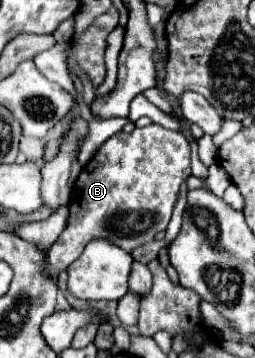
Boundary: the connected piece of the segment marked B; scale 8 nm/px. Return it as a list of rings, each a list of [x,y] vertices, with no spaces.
[[[157,124],[135,128],[131,134],[113,134],[81,170],[73,186],[69,222],[45,256],[45,274],[55,278],[79,258],[89,242],[99,238],[109,240],[127,252],[151,242],[159,230],[167,228],[181,184],[189,174],[189,142],[183,134]]]

